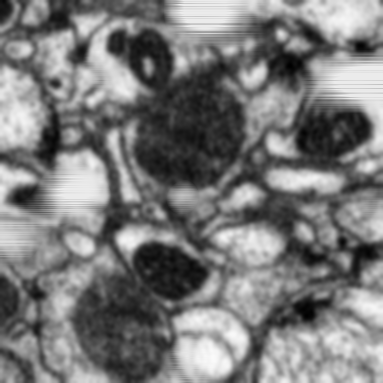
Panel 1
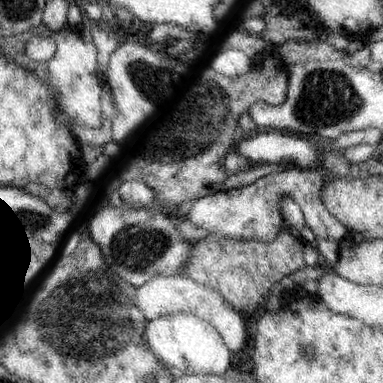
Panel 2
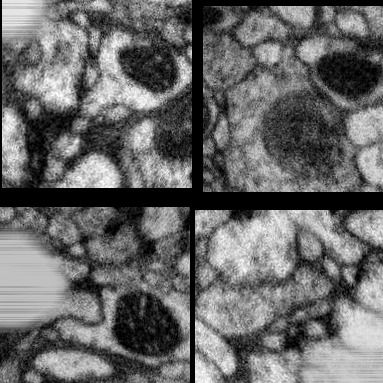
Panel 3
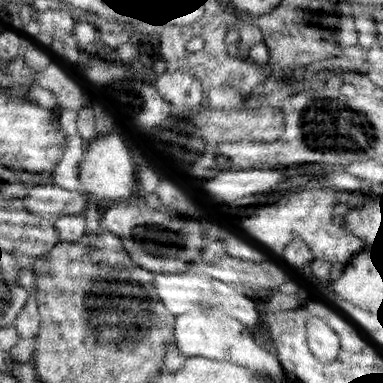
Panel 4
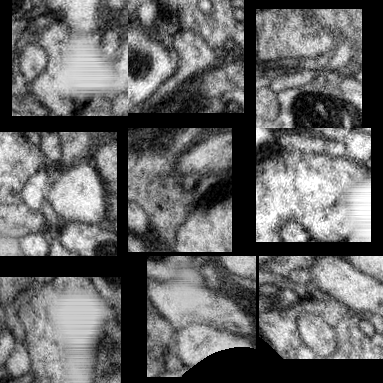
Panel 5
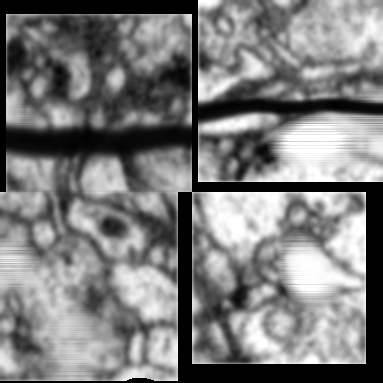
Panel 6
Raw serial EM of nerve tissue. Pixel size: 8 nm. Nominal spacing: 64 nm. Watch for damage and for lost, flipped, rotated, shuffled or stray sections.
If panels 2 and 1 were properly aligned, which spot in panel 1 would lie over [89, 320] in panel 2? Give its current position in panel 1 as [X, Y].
[124, 335]

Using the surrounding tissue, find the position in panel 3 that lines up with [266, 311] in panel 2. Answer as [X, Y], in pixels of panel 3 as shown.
[269, 344]

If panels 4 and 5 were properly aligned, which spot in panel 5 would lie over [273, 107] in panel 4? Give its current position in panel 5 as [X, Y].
[268, 90]

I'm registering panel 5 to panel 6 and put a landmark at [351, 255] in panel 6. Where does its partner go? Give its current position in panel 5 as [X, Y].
[380, 273]

